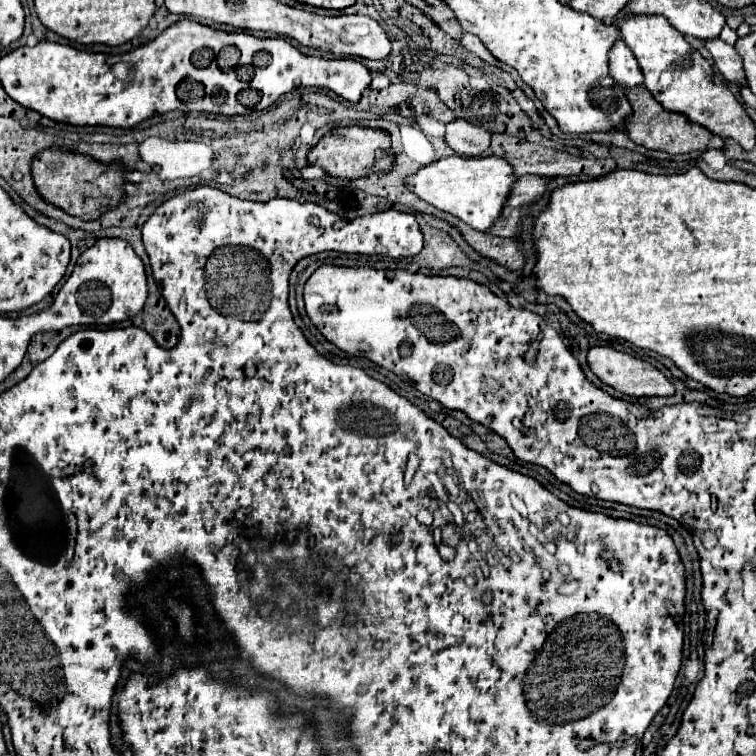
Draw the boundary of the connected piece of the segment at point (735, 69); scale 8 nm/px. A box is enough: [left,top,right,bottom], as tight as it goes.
[705,40,747,86]

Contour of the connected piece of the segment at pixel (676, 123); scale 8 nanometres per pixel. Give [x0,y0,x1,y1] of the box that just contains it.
[627,86,723,154]

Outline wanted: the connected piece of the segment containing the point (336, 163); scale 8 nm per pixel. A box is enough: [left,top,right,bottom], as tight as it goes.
[307,126,391,180]

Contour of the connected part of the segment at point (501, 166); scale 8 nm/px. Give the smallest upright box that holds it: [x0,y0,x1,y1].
[405,156,515,232]

